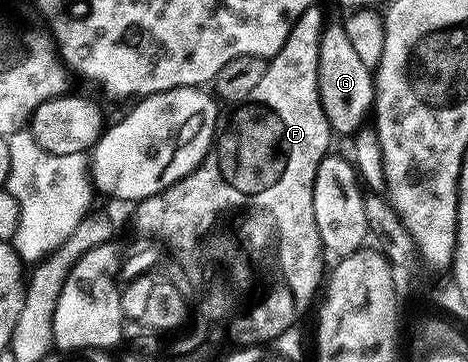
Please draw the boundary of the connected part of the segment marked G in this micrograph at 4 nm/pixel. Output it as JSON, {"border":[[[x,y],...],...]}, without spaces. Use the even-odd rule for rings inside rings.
{"border":[[[339,21],[336,23],[328,22],[323,28],[321,53],[319,54],[319,100],[325,109],[325,117],[329,121],[331,130],[336,136],[354,136],[366,124],[363,123],[366,119],[368,122],[375,105],[375,81],[372,68],[365,66],[361,57],[357,57],[353,44],[350,43],[349,36],[345,34],[342,22]]]}

